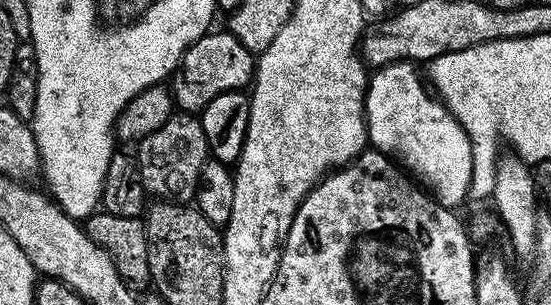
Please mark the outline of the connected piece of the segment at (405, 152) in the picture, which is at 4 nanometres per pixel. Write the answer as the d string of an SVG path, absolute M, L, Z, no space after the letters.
M399 60L395 64L386 64L384 68L376 68L370 73L367 82L367 97L363 103L363 113L367 119L367 138L372 149L380 152L386 152L392 160L398 162L430 195L438 202L443 205L444 208L450 208L452 210L458 209L458 204L468 199L471 190L471 175L473 174L473 160L472 150L469 138L465 134L465 130L457 122L457 118L453 118L453 114L443 105L443 101L439 99L438 95L433 94L432 89L429 87L428 81L423 80L419 77L419 72L414 63L406 60Z

